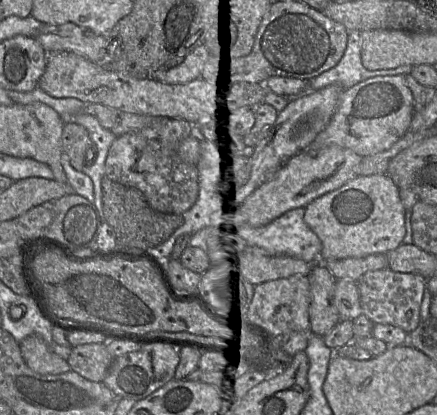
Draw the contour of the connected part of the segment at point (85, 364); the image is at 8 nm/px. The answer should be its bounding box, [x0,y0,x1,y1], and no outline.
[67,343,113,382]

